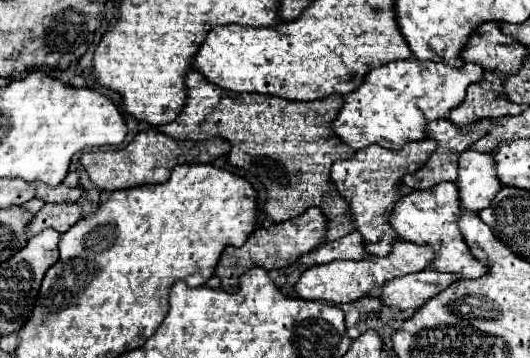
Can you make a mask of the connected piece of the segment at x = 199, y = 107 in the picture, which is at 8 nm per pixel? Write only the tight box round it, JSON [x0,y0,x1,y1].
[158,70,356,242]

